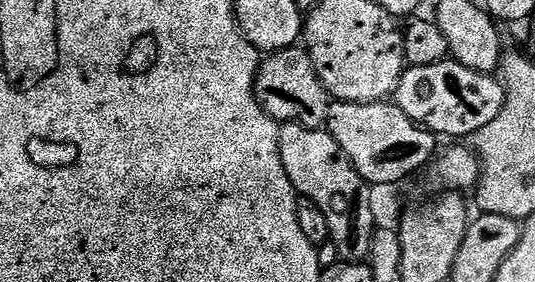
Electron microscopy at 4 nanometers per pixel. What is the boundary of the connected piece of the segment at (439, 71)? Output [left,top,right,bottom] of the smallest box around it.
[393,58,504,138]

